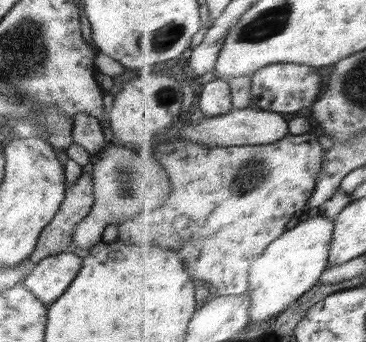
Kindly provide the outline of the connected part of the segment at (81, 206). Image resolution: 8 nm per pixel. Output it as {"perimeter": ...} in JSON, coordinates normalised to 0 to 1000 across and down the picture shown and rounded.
{"perimeter":[[[224,506],[202,541],[180,550],[175,585],[169,585],[158,617],[137,643],[137,652],[115,673],[115,681],[104,696],[104,711],[98,713],[98,728],[93,728],[87,746],[77,751],[77,772],[93,778],[115,757],[134,751],[134,746],[180,737],[189,716],[197,711],[202,661],[243,626],[254,599],[254,520],[238,506]]]}

